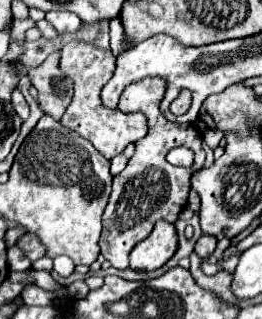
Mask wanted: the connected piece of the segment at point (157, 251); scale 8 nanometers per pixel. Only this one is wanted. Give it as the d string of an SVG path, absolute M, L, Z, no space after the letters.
M159 221L151 235L131 251L131 269L153 271L163 267L177 251L177 231L171 223Z

